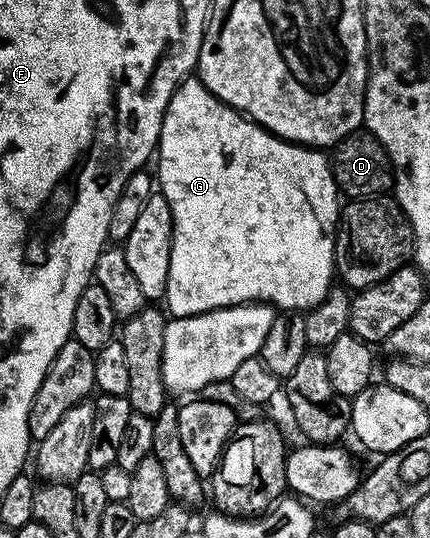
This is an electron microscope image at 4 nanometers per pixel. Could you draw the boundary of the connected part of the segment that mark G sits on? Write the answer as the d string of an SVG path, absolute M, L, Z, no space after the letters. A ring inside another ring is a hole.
M200 78L184 79L173 90L163 117L161 137L155 152L155 179L159 193L171 205L173 218L173 244L171 245L171 265L167 277L167 289L163 300L169 306L170 316L182 319L188 315L202 315L205 311L218 311L224 307L238 307L241 303L264 303L281 313L308 313L327 298L335 283L333 250L337 240L337 220L339 218L339 192L333 179L331 159L324 150L306 147L280 139L270 131L254 123L252 119L228 107L224 101L213 96L201 84Z

